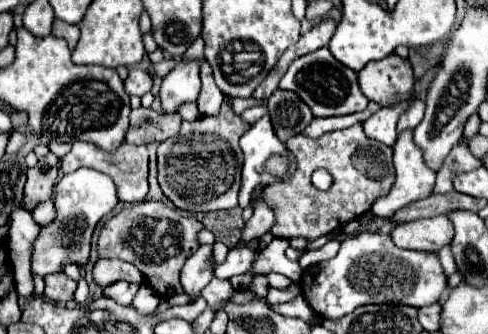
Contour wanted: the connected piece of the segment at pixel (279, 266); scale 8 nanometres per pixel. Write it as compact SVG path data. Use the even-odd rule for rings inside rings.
M275 238L265 250L259 252L259 258L255 262L253 274L267 274L267 272L279 272L283 276L287 276L289 280L299 280L303 270L299 266L299 262L291 262L285 256L285 248L287 248L289 240L281 240Z

